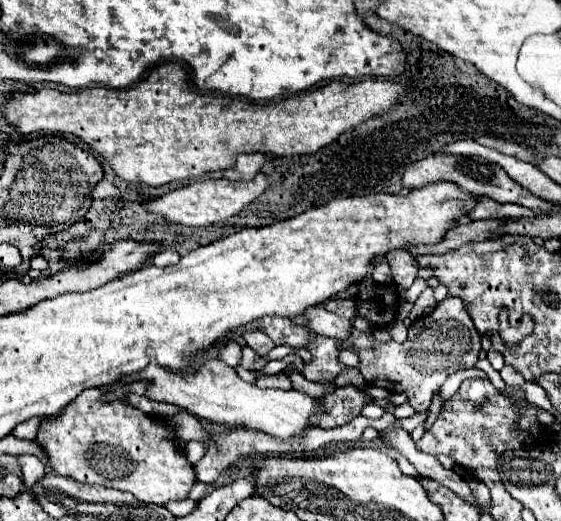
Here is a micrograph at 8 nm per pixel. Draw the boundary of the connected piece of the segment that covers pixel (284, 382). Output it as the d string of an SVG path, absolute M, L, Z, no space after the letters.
M283 372L273 374L273 376L261 376L261 378L257 378L255 384L259 388L281 388L281 390L291 390L293 388L291 380Z

